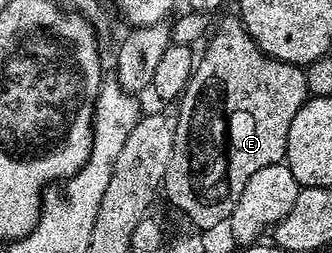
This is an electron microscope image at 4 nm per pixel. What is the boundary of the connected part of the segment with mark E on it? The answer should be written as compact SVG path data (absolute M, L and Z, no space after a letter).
M241 19L226 20L216 28L205 41L206 49L197 57L194 73L180 97L182 105L177 105L174 152L164 181L167 198L198 228L210 228L221 220L223 223L236 206L248 178L252 178L256 170L264 170L264 166L285 161L288 126L292 126L296 110L308 99L305 71L299 65L269 56L252 39Z

